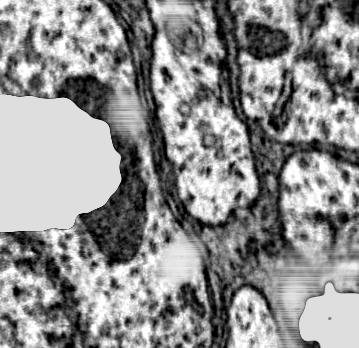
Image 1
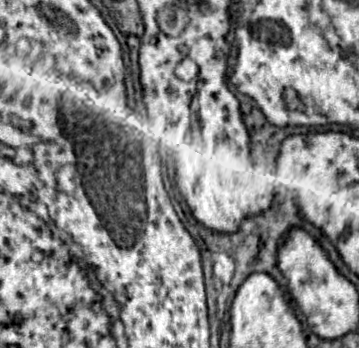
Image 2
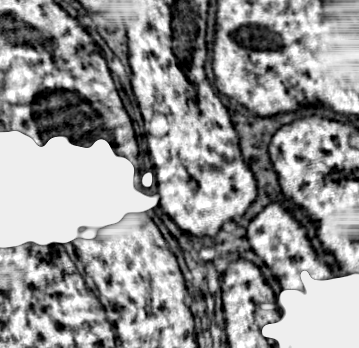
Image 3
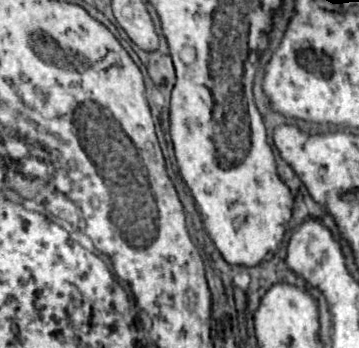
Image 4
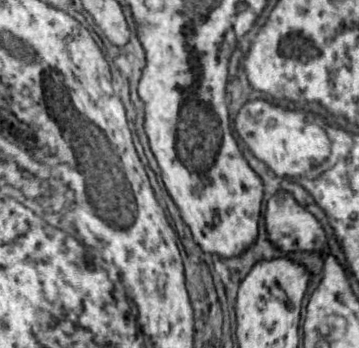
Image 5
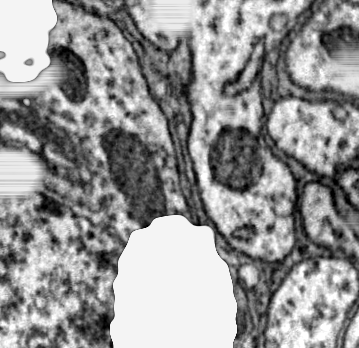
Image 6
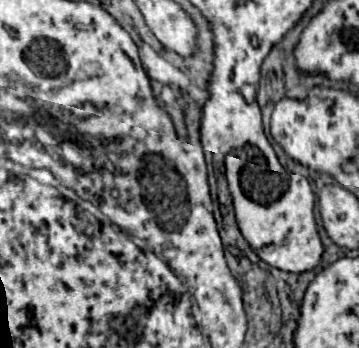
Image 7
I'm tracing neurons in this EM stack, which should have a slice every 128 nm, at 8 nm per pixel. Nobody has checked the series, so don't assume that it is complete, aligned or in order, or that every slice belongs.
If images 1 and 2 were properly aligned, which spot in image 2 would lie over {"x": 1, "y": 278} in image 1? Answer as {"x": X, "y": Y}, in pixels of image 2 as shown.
{"x": 11, "y": 283}

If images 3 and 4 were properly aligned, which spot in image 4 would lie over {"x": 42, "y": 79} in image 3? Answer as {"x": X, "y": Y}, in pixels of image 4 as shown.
{"x": 81, "y": 96}

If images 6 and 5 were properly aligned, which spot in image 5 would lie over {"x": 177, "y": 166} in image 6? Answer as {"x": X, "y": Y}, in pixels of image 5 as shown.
{"x": 147, "y": 164}

